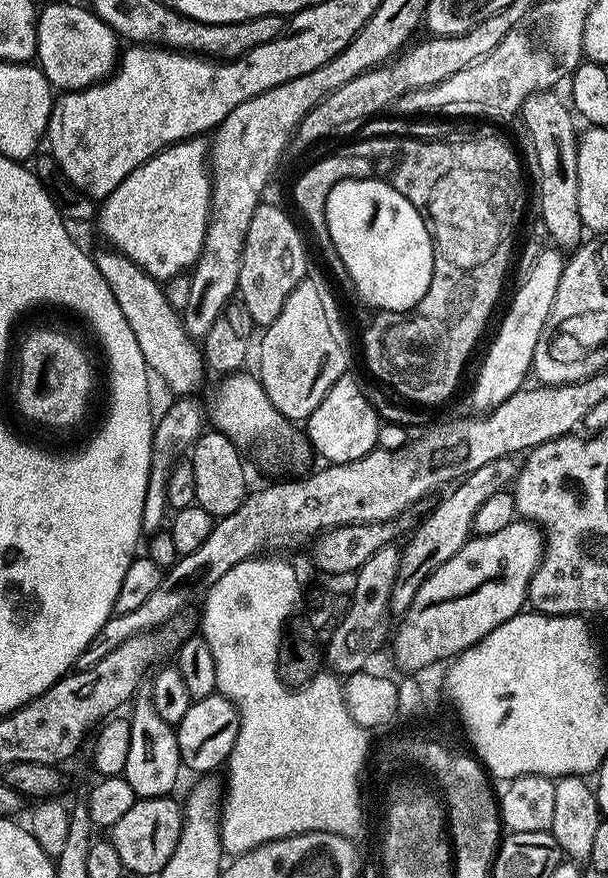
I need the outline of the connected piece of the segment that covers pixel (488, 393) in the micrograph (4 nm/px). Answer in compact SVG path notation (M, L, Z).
M545 247L543 252L534 258L532 264L527 265L528 273L524 281L516 288L504 317L500 320L500 329L480 364L480 373L476 376L476 385L472 388L472 404L477 413L483 414L496 408L510 394L525 387L528 371L534 368L536 348L540 345L540 335L548 322L548 315L554 306L555 294L565 283L564 268L566 269L566 256L563 251L555 247Z

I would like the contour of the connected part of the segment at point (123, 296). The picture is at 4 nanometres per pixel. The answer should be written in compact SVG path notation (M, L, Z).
M106 250L95 253L94 259L99 273L105 278L106 284L113 291L126 322L134 331L134 338L146 359L149 371L156 373L164 380L165 384L178 396L188 396L195 393L199 386L206 365L203 351L190 337L185 328L179 311L170 306L166 301L164 289L161 283L124 255L115 250Z

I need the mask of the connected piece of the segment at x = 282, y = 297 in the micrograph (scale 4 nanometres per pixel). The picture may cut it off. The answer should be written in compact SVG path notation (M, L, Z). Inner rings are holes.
M262 202L250 218L250 230L246 230L246 242L242 250L242 262L238 274L238 300L246 306L253 325L267 326L282 314L290 290L309 275L308 256L304 253L304 240L296 224L276 204Z

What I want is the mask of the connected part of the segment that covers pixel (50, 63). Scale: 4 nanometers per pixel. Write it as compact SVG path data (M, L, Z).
M68 2L43 5L37 13L36 33L36 62L53 89L80 91L100 83L115 71L120 53L119 39L113 29L85 5Z

